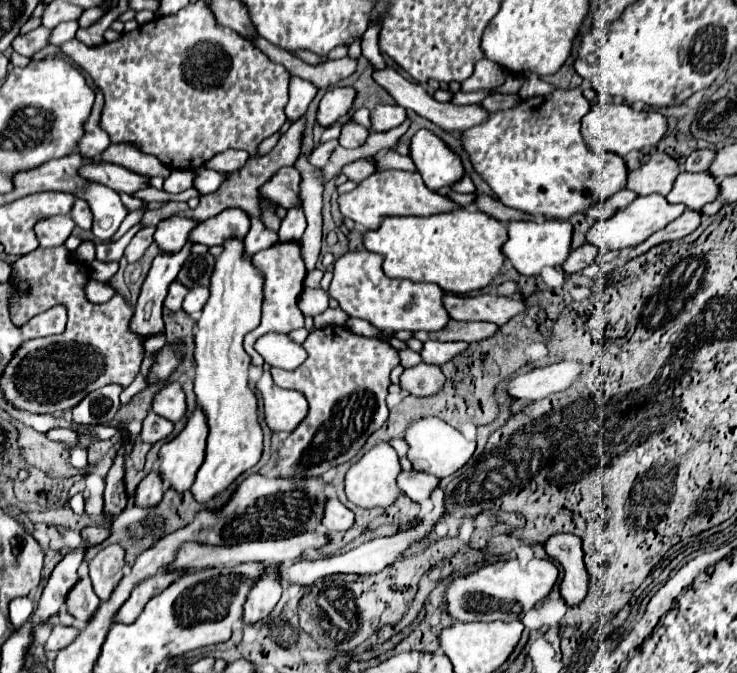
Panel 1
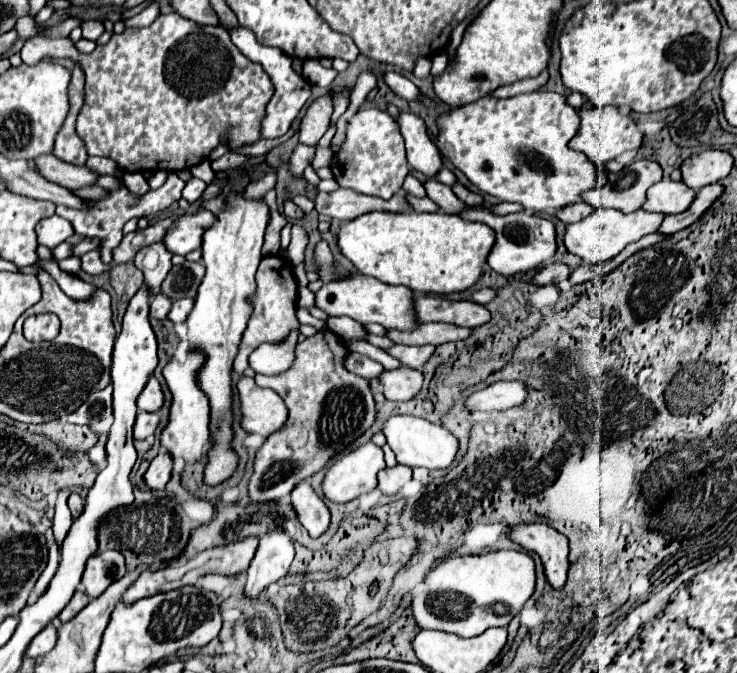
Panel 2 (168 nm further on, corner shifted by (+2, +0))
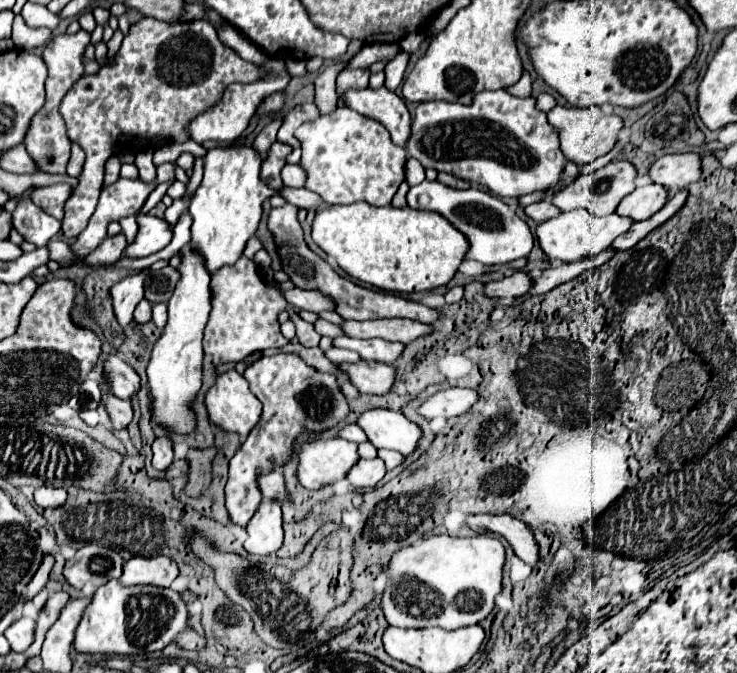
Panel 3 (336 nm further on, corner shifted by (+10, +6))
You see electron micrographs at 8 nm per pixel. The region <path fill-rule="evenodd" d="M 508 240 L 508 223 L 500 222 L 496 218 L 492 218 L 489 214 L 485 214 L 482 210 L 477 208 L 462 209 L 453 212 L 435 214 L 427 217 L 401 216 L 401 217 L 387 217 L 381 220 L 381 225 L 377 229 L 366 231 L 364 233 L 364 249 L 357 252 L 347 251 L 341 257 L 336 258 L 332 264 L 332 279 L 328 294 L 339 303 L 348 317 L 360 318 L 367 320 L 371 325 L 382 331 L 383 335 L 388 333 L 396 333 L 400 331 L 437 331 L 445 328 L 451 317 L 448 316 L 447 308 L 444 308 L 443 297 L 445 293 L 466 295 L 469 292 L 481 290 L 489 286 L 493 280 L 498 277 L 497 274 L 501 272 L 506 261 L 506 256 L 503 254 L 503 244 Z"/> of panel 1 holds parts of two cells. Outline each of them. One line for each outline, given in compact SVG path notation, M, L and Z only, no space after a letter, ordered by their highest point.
M472 208L427 217L383 218L377 229L364 233L364 249L384 257L383 272L389 278L438 284L445 293L466 295L498 277L506 261L502 249L507 240L508 223Z
M366 249L347 251L334 261L328 294L339 303L348 317L367 320L383 335L400 331L437 331L445 328L451 320L447 308L444 308L443 288L438 284L389 278L383 272L384 257L380 254Z

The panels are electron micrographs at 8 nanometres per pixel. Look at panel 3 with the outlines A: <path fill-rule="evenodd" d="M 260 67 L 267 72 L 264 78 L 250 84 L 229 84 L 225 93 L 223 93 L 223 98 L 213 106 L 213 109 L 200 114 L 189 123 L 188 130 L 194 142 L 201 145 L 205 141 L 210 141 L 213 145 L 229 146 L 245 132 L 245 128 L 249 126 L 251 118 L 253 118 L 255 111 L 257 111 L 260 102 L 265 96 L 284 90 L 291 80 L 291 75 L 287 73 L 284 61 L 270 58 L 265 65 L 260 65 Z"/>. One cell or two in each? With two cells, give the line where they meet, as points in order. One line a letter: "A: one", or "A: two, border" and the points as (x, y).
A: one

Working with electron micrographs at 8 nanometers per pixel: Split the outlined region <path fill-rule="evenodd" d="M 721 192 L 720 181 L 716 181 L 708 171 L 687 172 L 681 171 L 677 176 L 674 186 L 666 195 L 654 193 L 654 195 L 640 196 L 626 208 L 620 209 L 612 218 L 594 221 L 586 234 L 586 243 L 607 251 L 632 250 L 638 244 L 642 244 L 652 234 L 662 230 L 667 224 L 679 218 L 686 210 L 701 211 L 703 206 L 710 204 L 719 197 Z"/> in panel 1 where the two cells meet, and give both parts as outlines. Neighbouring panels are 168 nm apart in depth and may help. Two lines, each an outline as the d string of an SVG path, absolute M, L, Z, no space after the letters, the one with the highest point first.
M683 170L677 176L671 192L666 194L666 198L672 204L685 205L688 210L701 211L703 206L715 201L720 192L720 181L716 181L715 176L710 172Z
M654 193L654 195L640 196L626 208L620 209L612 218L594 221L586 234L586 243L594 244L595 247L607 251L632 250L638 244L642 244L652 234L662 230L667 224L679 218L688 208L681 203L668 202L666 195Z

